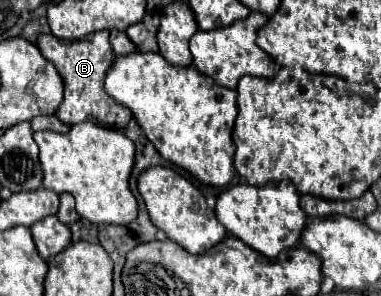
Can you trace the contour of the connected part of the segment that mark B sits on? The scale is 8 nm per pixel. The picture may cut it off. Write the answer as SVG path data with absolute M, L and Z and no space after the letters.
M107 30L89 34L75 42L65 42L51 34L43 34L37 38L37 46L43 52L43 56L49 62L53 62L53 66L57 68L57 72L61 74L63 84L65 84L65 98L55 114L61 122L65 122L69 126L79 124L79 122L95 122L99 126L117 128L117 130L123 130L129 124L129 120L133 118L131 110L127 106L117 104L103 88L105 74L107 74L107 70L111 70L111 64L115 60L115 52L111 50Z

